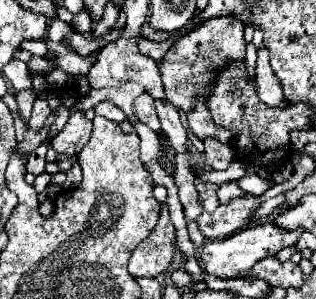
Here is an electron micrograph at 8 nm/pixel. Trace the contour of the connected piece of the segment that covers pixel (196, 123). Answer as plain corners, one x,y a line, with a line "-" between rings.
210,19
208,23
202,23
192,33
178,39
168,53
162,57
158,69
164,81
164,89
168,95
168,101
180,109
186,111
188,129
204,141
206,137
214,137
224,145
232,145
234,131
228,131
224,127
218,127
212,121
210,109
206,105
206,97
210,93
210,87
214,85
218,73
228,67
230,63
246,61
246,45
244,45
244,25
236,23
234,19

